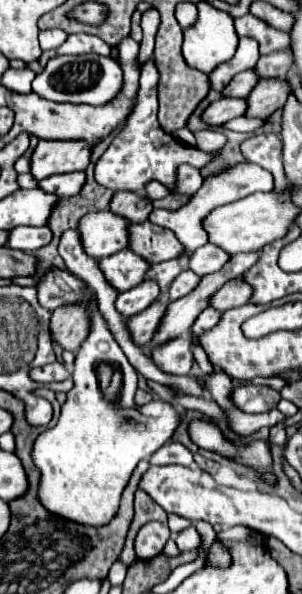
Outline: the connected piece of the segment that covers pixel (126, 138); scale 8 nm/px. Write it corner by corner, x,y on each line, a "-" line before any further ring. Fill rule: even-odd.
151,59
141,67
141,81
139,81
139,91
135,97
133,113
129,113
125,127
115,135
109,149
103,153
103,157
95,165
97,183
101,183
113,191
145,193
145,185
149,181
159,181
169,191
175,191
179,165
187,163
195,169
203,169
215,157
215,153
203,153
201,149
189,147
185,143
181,145
181,141
177,137
173,137
161,129
161,125
157,121
157,81
159,81
159,73

